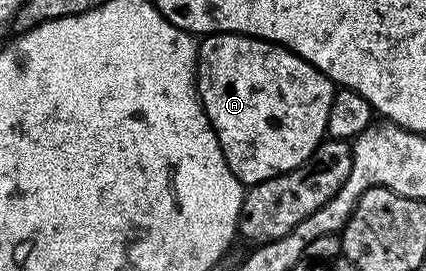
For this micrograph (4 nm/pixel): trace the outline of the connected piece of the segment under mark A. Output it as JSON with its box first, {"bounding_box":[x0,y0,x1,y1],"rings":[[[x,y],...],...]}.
{"bounding_box":[195,34,335,187],"rings":[[[206,34],[197,47],[195,81],[201,107],[211,120],[227,164],[246,187],[299,168],[326,137],[327,112],[331,112],[335,83],[286,46],[252,38],[250,34]]]}

